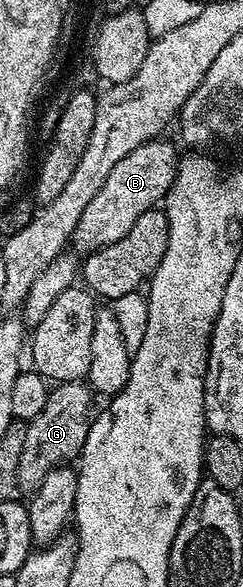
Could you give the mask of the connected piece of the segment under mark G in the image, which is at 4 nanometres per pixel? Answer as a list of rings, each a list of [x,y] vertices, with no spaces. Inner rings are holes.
[[[65,381],[51,389],[45,411],[27,422],[21,447],[20,490],[33,491],[45,479],[45,475],[49,475],[49,471],[53,471],[58,465],[74,462],[82,453],[93,420],[91,396],[93,390],[90,384],[83,381]]]

